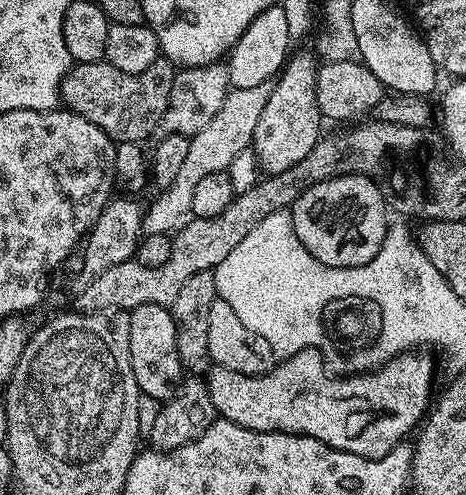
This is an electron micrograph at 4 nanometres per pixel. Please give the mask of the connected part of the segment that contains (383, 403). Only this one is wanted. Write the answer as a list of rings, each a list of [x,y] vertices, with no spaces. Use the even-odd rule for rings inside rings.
[[[306,347],[263,375],[245,375],[214,365],[204,378],[215,412],[244,429],[307,435],[332,449],[379,459],[423,422],[431,406],[434,359],[430,355],[422,349],[403,351],[381,367],[362,373],[366,375],[333,379],[326,372],[322,352]]]

